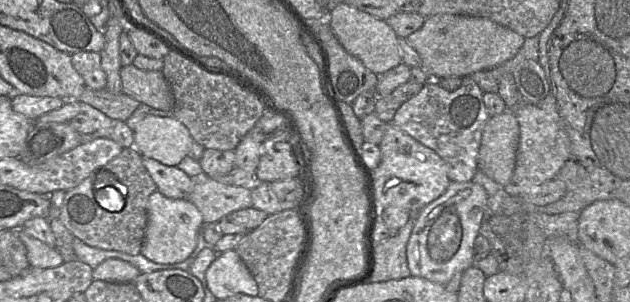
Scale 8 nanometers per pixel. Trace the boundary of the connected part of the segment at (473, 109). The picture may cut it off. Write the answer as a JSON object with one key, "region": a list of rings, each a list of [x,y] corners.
{"region":[[[470,76],[463,77],[461,86],[454,91],[447,91],[438,81],[429,80],[417,94],[401,104],[392,123],[435,151],[445,162],[450,181],[470,182],[478,170],[482,133],[490,117],[483,94]]]}

